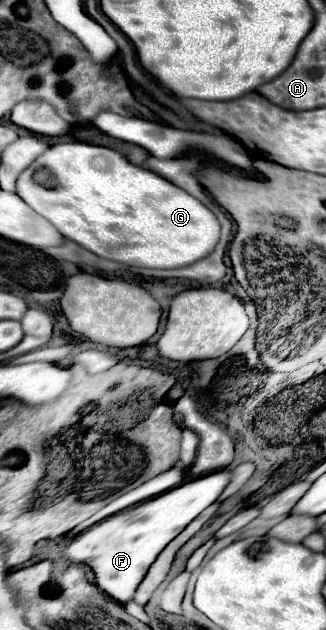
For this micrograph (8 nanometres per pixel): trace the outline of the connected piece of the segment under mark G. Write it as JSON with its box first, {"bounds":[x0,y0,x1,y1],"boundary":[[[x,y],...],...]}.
{"bounds":[17,141,221,267],"boundary":[[[83,141],[51,145],[17,179],[17,195],[79,245],[81,223],[87,225],[91,239],[97,239],[87,247],[91,253],[131,267],[187,267],[207,257],[219,241],[221,225],[201,201],[157,173],[131,165],[117,151]]]}

